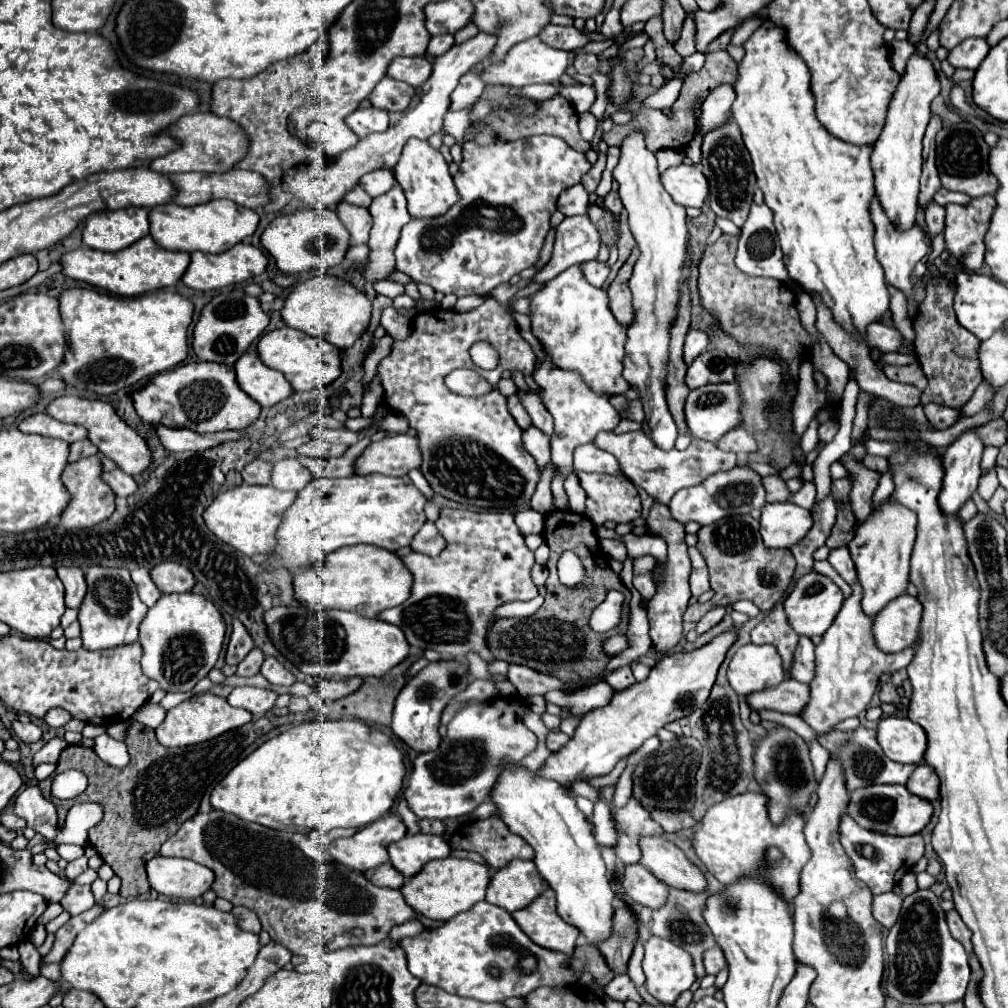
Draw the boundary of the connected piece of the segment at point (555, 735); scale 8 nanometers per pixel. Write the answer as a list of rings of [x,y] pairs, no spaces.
[[[550,731],[548,737],[546,737],[546,747],[550,751],[558,751],[558,749],[562,749],[568,743],[568,739],[570,737],[566,733],[562,733],[562,731]]]

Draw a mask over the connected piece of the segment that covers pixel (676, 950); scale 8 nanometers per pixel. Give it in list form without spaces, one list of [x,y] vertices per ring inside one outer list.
[[[650,937],[644,947],[646,947],[646,955],[642,961],[642,969],[646,973],[644,985],[646,985],[648,993],[664,1005],[674,1005],[676,999],[680,997],[680,993],[688,991],[690,985],[696,981],[692,957],[684,949],[680,949],[678,945],[674,945],[668,939],[662,939],[662,937]]]

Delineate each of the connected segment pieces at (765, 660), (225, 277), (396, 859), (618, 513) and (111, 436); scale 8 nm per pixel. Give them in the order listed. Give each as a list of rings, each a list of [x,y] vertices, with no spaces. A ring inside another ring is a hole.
[[[748,643],[734,653],[728,665],[730,687],[740,697],[778,685],[782,679],[782,657],[774,645]]]
[[[238,243],[220,255],[212,255],[212,253],[204,253],[204,251],[194,251],[190,255],[192,255],[192,261],[182,277],[182,283],[196,291],[212,291],[212,289],[222,289],[228,285],[244,283],[244,281],[264,273],[266,265],[268,265],[268,257],[258,247],[248,245],[248,243]]]
[[[406,835],[388,847],[390,863],[406,879],[414,877],[428,861],[450,855],[450,845],[440,835]]]
[[[578,471],[576,477],[586,491],[586,515],[594,525],[604,525],[606,521],[630,523],[640,517],[642,503],[638,489],[624,473],[600,475]]]
[[[58,397],[46,407],[46,413],[58,421],[82,425],[88,431],[88,439],[98,447],[98,451],[104,457],[112,459],[128,475],[140,475],[152,463],[146,441],[116,415],[116,411],[112,409],[110,403],[90,401],[90,399],[82,399],[82,397]]]

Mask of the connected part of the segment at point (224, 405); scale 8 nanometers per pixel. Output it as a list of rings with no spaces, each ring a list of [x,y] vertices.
[[[202,361],[178,365],[170,371],[154,375],[146,387],[134,393],[134,407],[140,419],[146,423],[162,423],[166,427],[188,427],[198,433],[228,429],[240,431],[252,425],[260,415],[260,405],[238,387],[234,367]]]

